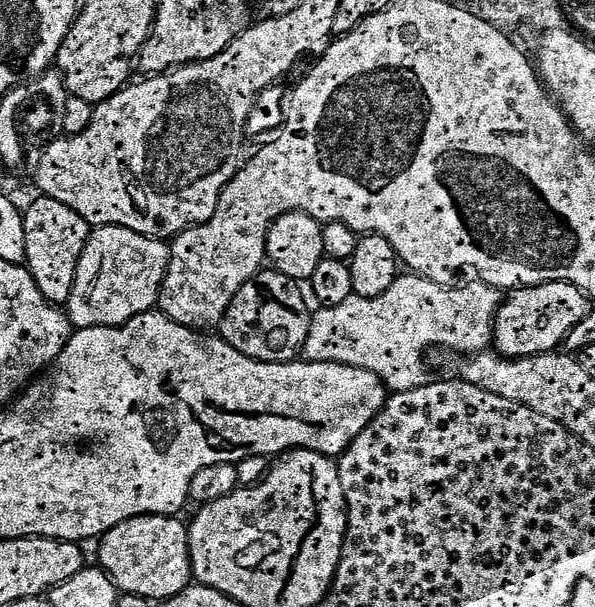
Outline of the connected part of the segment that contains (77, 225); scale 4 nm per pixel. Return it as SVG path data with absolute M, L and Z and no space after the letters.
M37 196L37 201L29 209L23 210L24 233L28 256L26 268L38 283L42 295L57 307L67 306L75 289L76 276L88 238L94 229L78 211L66 207L66 203L58 203L58 199Z

